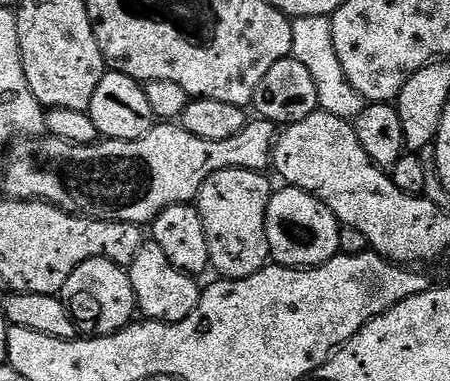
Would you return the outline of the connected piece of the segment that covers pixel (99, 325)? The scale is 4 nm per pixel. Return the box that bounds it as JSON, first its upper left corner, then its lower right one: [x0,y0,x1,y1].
[60,259,136,337]

